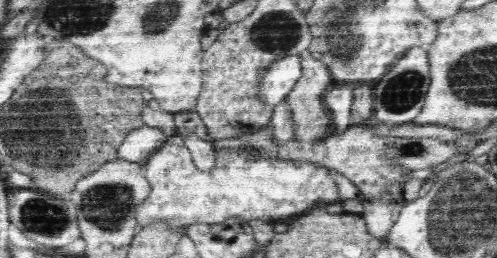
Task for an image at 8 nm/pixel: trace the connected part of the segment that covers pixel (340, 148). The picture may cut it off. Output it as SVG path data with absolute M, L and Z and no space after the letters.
M351 124L344 133L340 133L340 135L331 133L313 144L296 142L294 137L290 138L285 144L276 144L274 138L272 138L272 128L268 125L265 128L252 129L250 133L239 133L238 137L212 140L211 144L214 151L230 147L230 149L238 150L238 152L252 154L256 158L274 156L282 160L292 160L292 162L300 160L300 162L320 164L330 168L331 171L341 173L360 189L359 201L363 204L370 203L370 205L364 205L363 207L368 233L372 233L374 237L384 240L391 227L396 223L400 209L405 203L405 200L402 199L404 185L396 185L390 179L388 163L376 161L376 134L369 127L369 124Z

